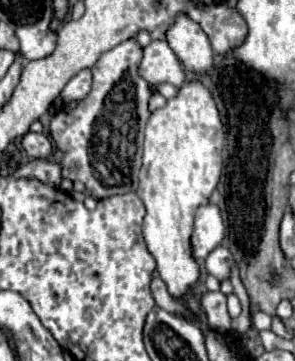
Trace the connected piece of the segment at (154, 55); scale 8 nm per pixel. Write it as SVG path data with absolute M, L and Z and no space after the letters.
M152 40L144 48L140 76L150 84L168 82L174 86L182 86L186 82L186 72L166 40Z

